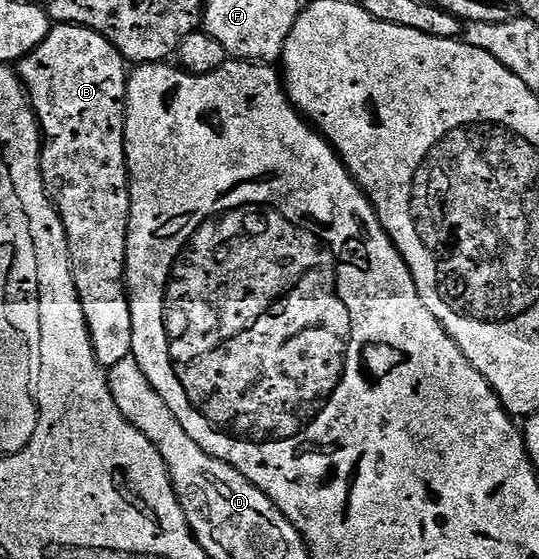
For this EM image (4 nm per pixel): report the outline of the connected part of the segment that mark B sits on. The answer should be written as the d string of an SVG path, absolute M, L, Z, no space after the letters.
M59 22L52 27L50 34L41 42L41 46L37 46L28 56L18 61L17 76L29 97L29 103L35 112L35 118L39 122L39 131L41 133L39 169L43 175L43 185L50 203L59 214L59 220L63 223L67 241L69 242L72 278L81 302L81 310L85 314L85 322L87 323L86 335L91 341L96 362L104 370L110 370L117 366L119 362L125 362L129 359L131 356L131 343L133 342L131 311L127 301L127 286L125 283L127 275L127 220L131 216L131 190L127 183L127 159L125 158L125 146L123 145L125 142L125 122L123 118L127 103L129 68L117 49L103 36L98 36L97 33L89 28L80 28L78 25L69 22Z

